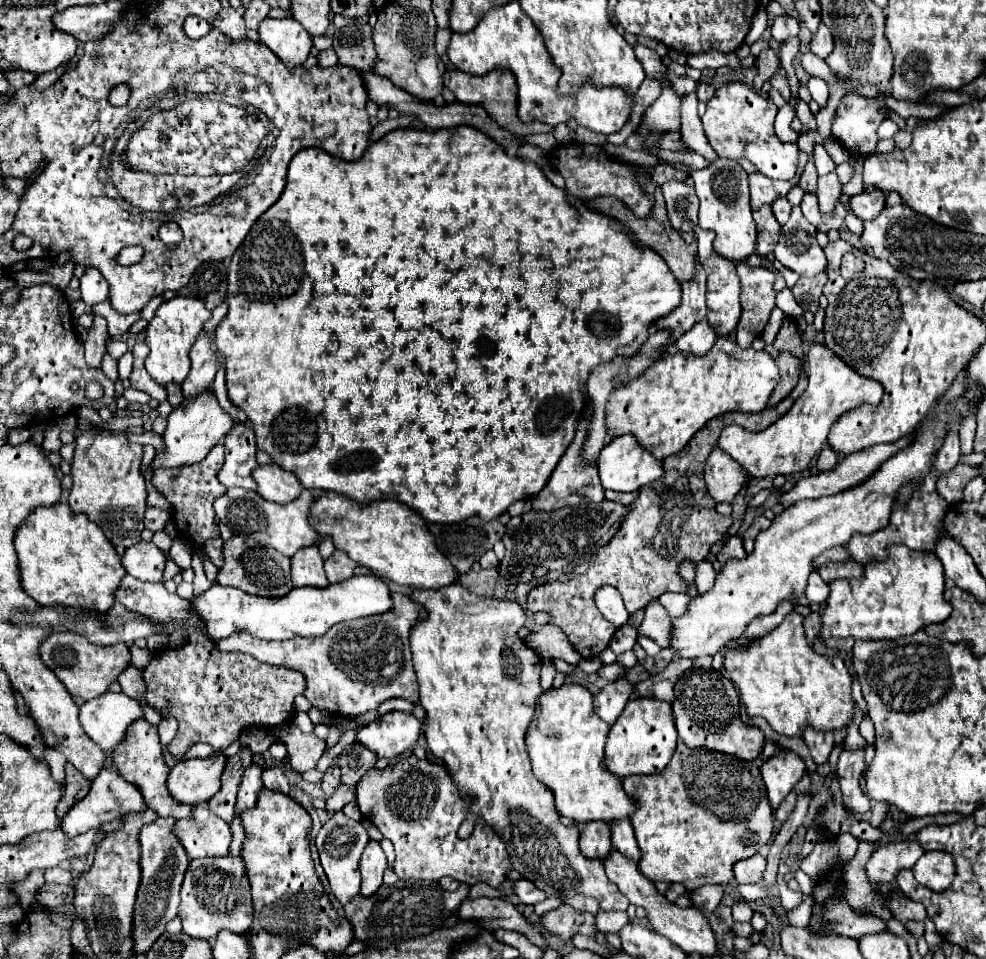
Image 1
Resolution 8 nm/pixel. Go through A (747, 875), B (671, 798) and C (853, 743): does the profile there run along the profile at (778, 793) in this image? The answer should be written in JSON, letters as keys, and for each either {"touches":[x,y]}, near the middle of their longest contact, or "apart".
{"A":"apart","B":{"touches":[765,786]},"C":"apart"}

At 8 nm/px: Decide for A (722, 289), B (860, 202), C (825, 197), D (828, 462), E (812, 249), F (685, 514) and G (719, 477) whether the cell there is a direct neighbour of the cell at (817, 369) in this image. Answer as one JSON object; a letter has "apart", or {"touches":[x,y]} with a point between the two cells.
{"A":"apart","B":"apart","C":"apart","D":{"touches":[818,453]},"E":"apart","F":{"touches":[771,423]},"G":{"touches":[735,461]}}

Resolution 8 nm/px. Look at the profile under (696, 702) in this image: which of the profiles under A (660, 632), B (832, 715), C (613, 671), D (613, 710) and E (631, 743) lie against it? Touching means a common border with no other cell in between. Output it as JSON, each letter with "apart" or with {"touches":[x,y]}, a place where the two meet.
{"A":"apart","B":{"touches":[733,684]},"C":"apart","D":"apart","E":{"touches":[674,722]}}

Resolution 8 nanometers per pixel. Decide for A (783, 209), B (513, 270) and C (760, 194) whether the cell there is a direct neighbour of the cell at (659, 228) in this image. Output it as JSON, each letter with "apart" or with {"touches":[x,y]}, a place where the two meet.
{"A":"apart","B":{"touches":[636,239]},"C":"apart"}

